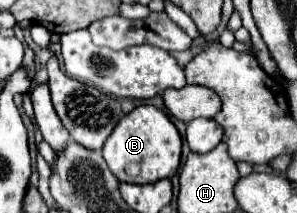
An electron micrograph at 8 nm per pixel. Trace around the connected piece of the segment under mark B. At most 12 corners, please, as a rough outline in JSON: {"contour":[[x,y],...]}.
{"contour":[[156,106],[118,122],[104,160],[120,182],[178,170],[182,138]]}

